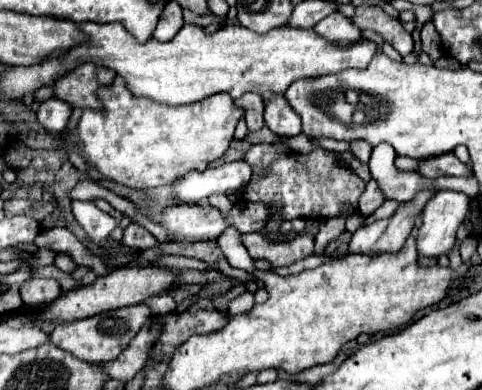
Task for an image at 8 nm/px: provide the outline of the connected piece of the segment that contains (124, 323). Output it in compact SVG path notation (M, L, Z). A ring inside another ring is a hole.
M146 304L126 306L116 312L104 312L98 316L90 316L84 320L76 320L70 324L60 324L52 330L50 340L54 346L70 352L72 356L86 360L86 362L110 362L120 356L120 352L130 344L130 340L140 332L140 328L146 324L146 320L152 316L150 308Z

